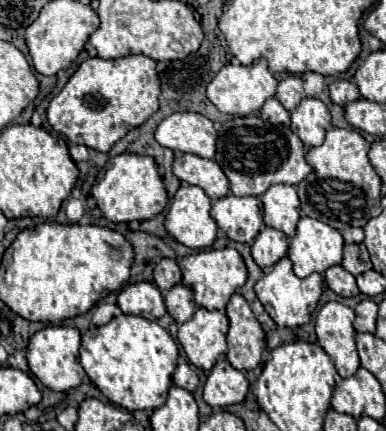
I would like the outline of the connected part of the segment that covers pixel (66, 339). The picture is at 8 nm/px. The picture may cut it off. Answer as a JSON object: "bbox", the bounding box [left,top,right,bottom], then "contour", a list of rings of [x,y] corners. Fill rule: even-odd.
{"bbox":[27,326,85,392],"contour":[[[47,326],[35,332],[27,344],[27,362],[31,372],[51,390],[67,392],[77,388],[85,376],[83,366],[79,364],[79,346],[81,334],[73,326]]]}

